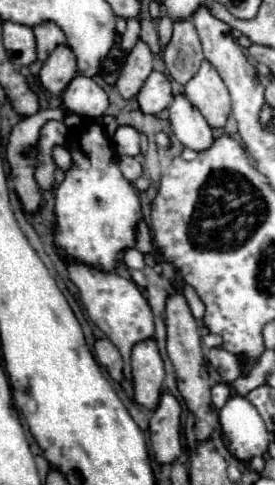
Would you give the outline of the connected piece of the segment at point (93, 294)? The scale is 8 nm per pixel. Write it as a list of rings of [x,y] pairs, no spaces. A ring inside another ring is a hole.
[[[66,263],[66,265],[68,265],[70,279],[80,289],[80,299],[82,299],[82,305],[86,307],[88,317],[118,347],[118,351],[124,359],[124,377],[128,381],[132,381],[130,351],[132,351],[134,343],[138,343],[142,339],[150,339],[154,335],[154,317],[152,317],[146,297],[140,293],[138,285],[132,279],[124,279],[116,273],[94,271],[92,267],[82,267],[80,263]]]

